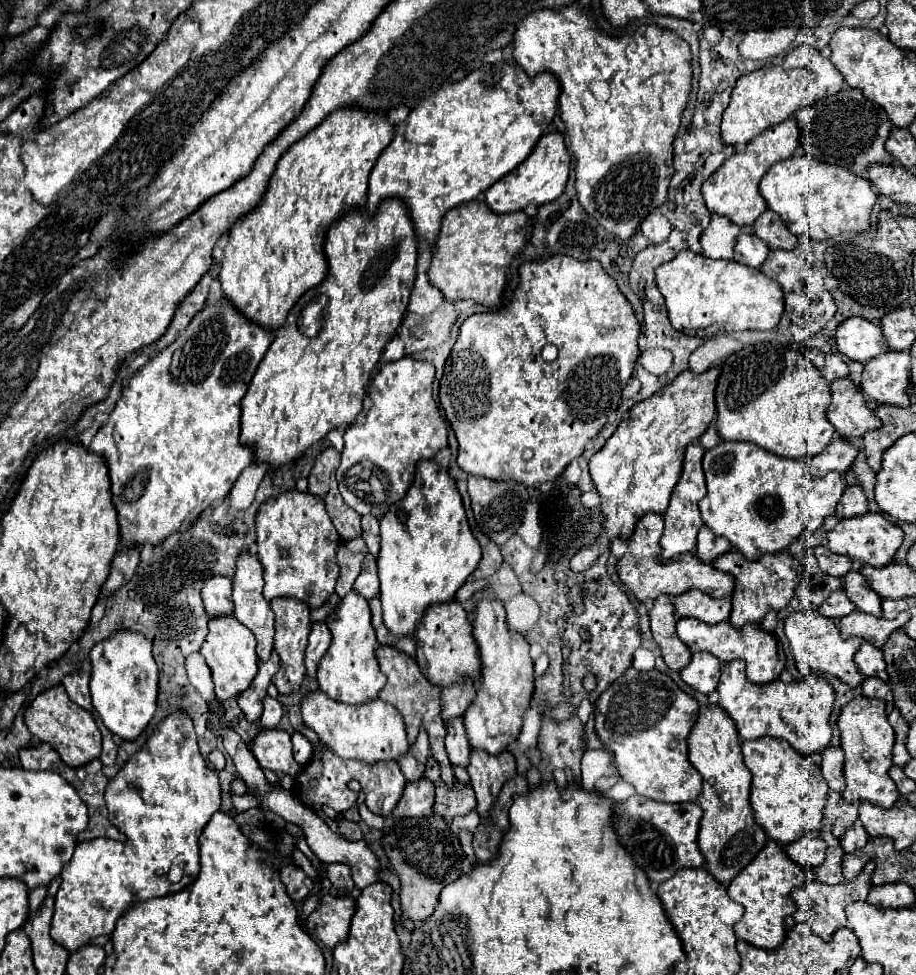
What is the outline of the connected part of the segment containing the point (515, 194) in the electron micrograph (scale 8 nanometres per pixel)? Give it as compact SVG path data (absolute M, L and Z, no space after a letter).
M550 131L538 141L538 145L534 147L534 151L526 161L522 161L514 171L510 171L506 177L502 177L486 191L486 203L494 213L512 213L524 209L530 203L536 205L550 203L562 195L568 175L570 175L570 153L566 149L566 137L560 131Z

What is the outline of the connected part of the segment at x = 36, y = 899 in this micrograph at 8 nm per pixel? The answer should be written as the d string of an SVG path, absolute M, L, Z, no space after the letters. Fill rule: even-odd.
M34 889L34 891L30 893L30 915L28 915L28 921L30 921L30 917L32 917L32 913L38 911L38 907L40 907L42 901L44 901L44 897L46 897L46 889Z

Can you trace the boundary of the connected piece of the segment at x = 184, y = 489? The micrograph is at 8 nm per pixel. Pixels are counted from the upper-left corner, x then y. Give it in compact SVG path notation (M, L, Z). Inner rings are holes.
M220 299L218 303L214 305L206 305L200 313L194 315L194 319L190 321L190 325L178 335L178 339L168 345L162 353L158 353L154 359L150 359L146 363L146 367L142 367L128 383L128 389L122 391L122 397L118 399L114 411L110 413L110 419L108 423L94 435L92 439L92 445L90 445L90 453L96 453L96 455L102 455L106 465L110 467L110 483L112 483L112 503L118 511L118 523L120 523L120 541L126 549L130 547L142 547L144 543L150 543L150 545L160 545L168 535L172 533L178 533L180 531L180 525L184 521L188 523L194 523L206 509L210 509L216 501L224 499L232 485L236 483L236 479L240 477L240 473L252 463L252 451L248 447L242 447L238 437L240 437L240 401L242 401L242 395L246 393L248 385L250 385L250 379L254 377L256 373L256 367L258 363L262 361L264 353L268 351L270 343L272 343L272 333L246 321L226 299Z

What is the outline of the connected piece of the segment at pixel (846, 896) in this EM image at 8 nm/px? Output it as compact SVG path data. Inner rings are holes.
M868 861L866 863L866 867L862 869L862 873L854 879L854 881L844 881L844 883L840 883L840 885L826 885L826 883L820 883L820 881L812 881L812 883L808 883L804 889L798 889L798 901L800 901L800 911L792 917L796 923L808 923L810 927L812 927L812 931L816 933L816 935L820 935L822 939L828 939L836 929L840 929L840 927L846 927L846 913L844 913L844 909L846 909L846 905L850 905L850 903L854 903L854 901L864 901L866 899L866 895L868 895L868 891L870 891L870 887L872 887L872 881L870 881L870 877L872 877L872 871L874 871L874 863L872 861ZM804 899L812 899L814 901L814 913L806 913L804 909Z

